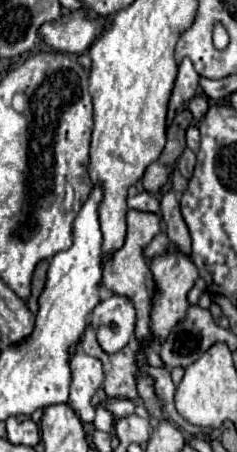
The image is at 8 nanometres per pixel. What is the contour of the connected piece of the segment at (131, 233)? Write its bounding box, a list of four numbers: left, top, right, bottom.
[101,210,161,368]

